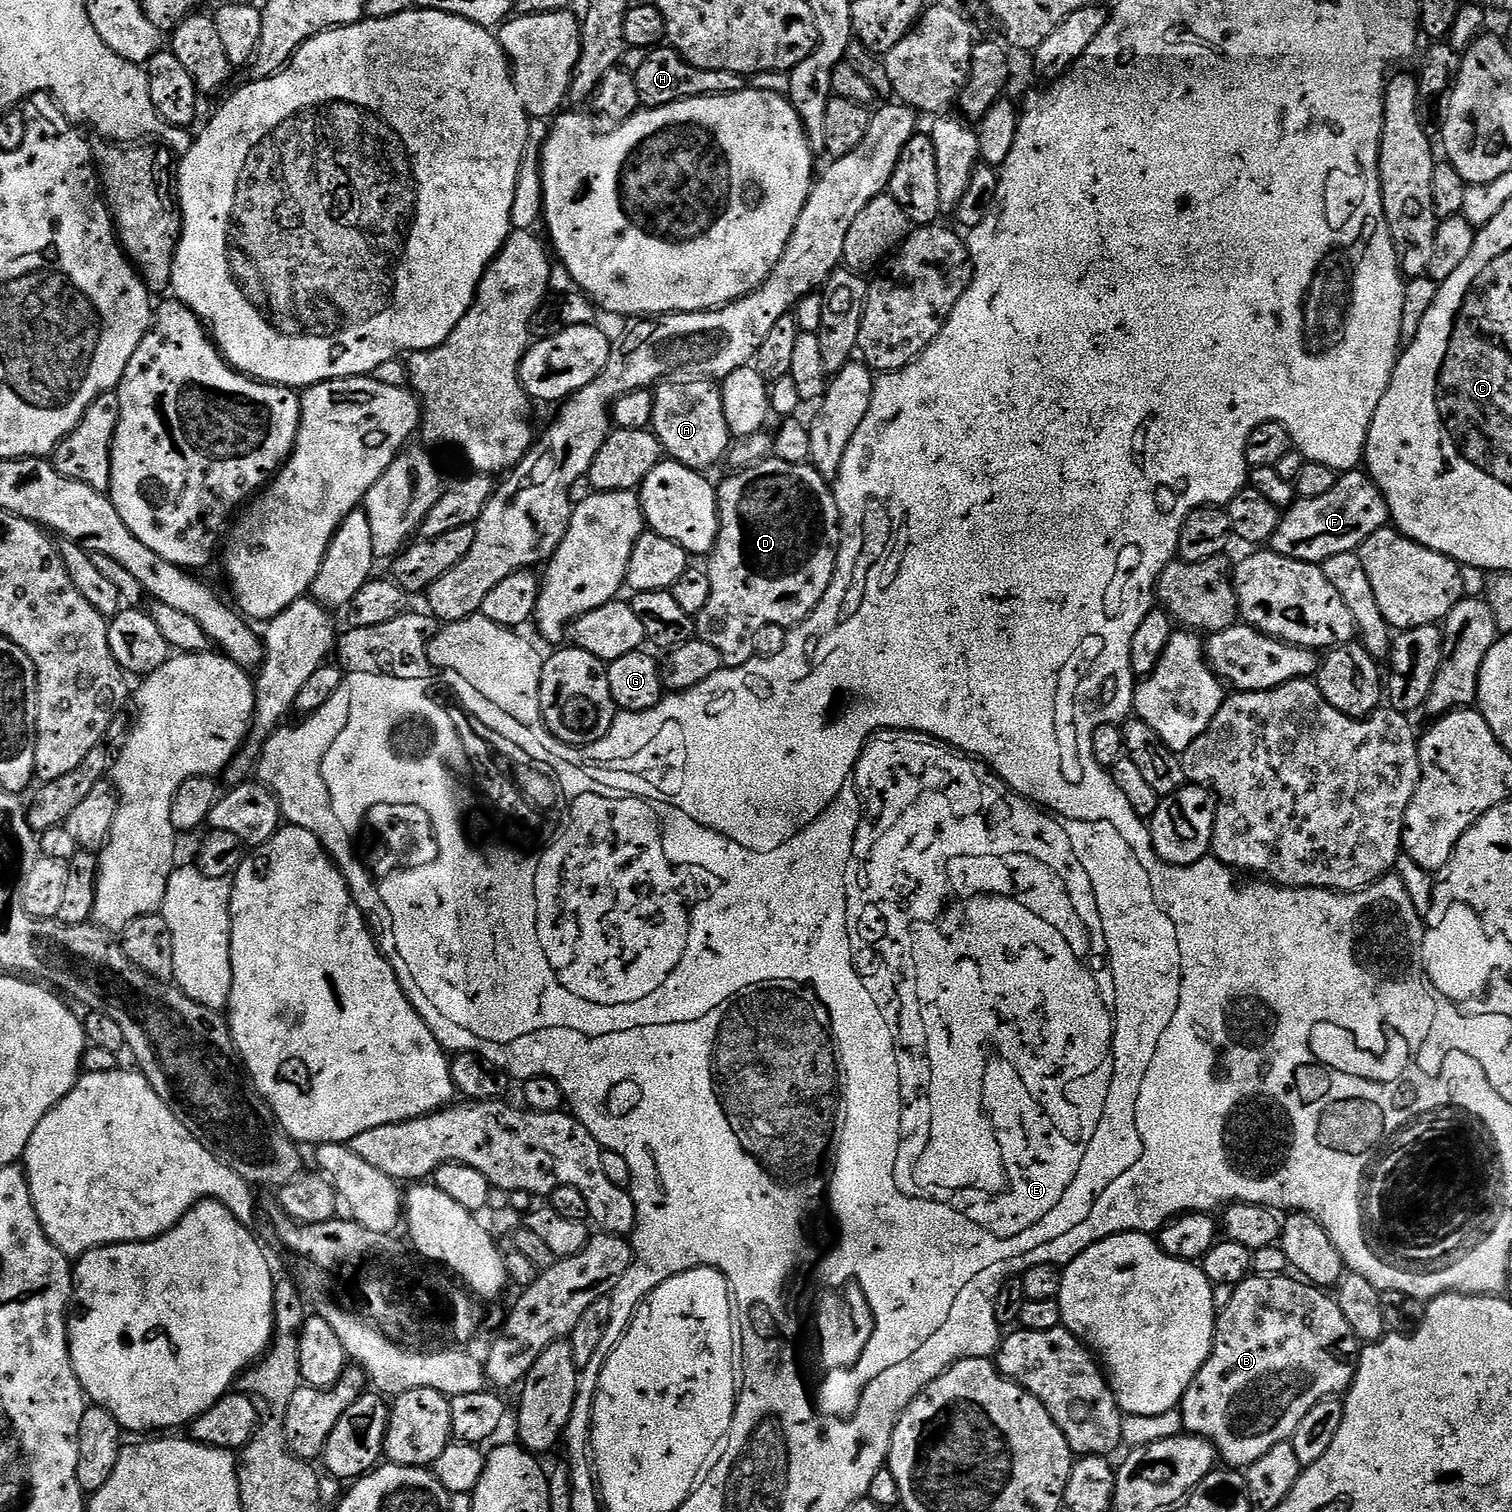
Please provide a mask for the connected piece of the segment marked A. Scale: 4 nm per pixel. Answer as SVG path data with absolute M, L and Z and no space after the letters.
M684 378L676 382L680 384L668 383L672 382L661 383L655 389L651 431L656 434L663 451L671 459L686 465L687 468L709 470L708 468L714 467L719 460L721 463L727 457L729 447L734 439L732 432L726 426L726 414L722 410L721 385L707 378Z

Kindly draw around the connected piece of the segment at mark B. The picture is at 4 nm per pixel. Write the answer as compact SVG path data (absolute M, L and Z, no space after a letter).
M1249 1274L1242 1283L1235 1285L1230 1302L1219 1309L1210 1358L1206 1358L1202 1370L1198 1370L1194 1382L1190 1382L1186 1394L1180 1399L1178 1411L1183 1431L1187 1435L1200 1436L1202 1439L1211 1442L1216 1447L1217 1457L1223 1463L1225 1460L1228 1463L1225 1465L1229 1469L1246 1470L1254 1462L1258 1462L1258 1458L1262 1458L1262 1454L1266 1454L1266 1450L1271 1450L1279 1444L1289 1443L1294 1430L1298 1430L1298 1422L1302 1422L1302 1418L1306 1418L1306 1414L1310 1414L1310 1410L1316 1403L1320 1400L1330 1400L1347 1393L1348 1389L1352 1386L1352 1380L1356 1376L1356 1361L1361 1347L1361 1341L1356 1339L1354 1330L1350 1330L1350 1322L1346 1322L1346 1317L1342 1315L1342 1310L1327 1291L1321 1290L1305 1282L1303 1279L1293 1278L1288 1274L1283 1276L1257 1276Z

